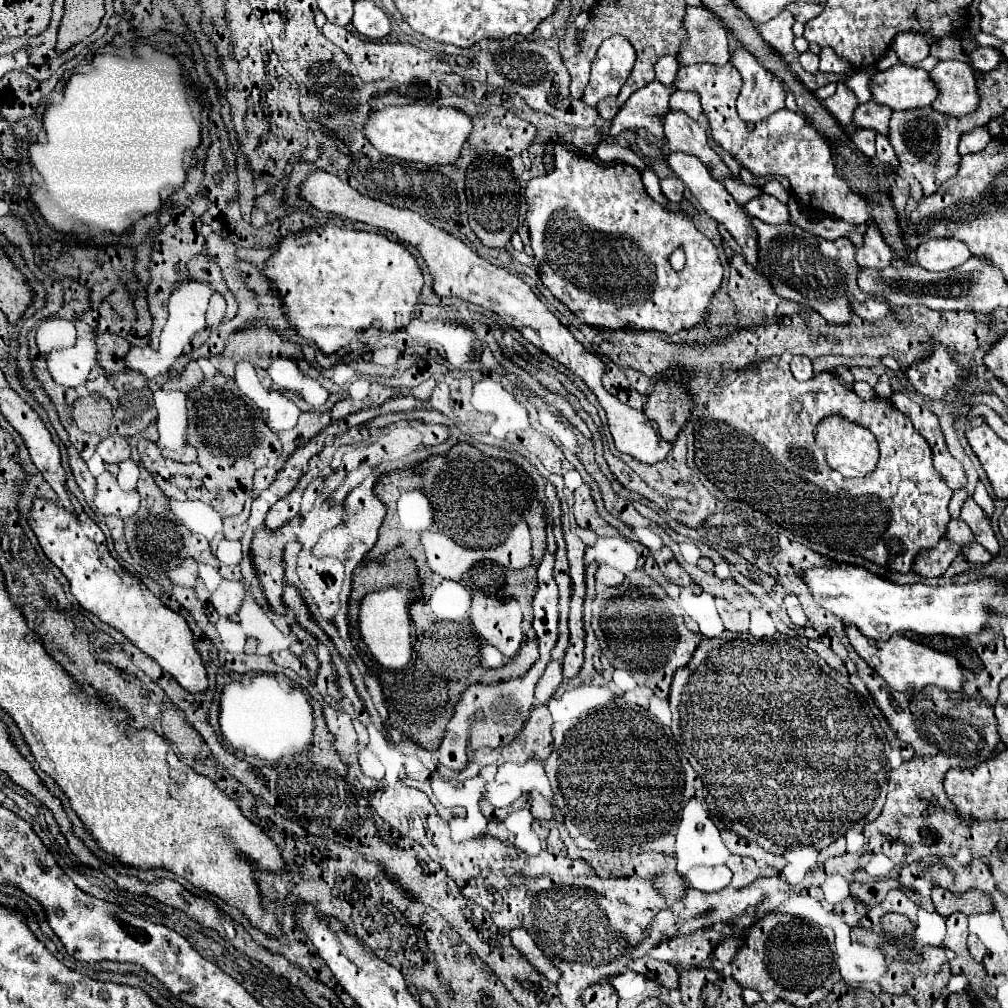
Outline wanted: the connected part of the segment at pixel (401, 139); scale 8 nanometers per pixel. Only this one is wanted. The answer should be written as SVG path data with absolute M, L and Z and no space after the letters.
M415 102L409 106L387 106L383 110L371 110L365 124L365 138L385 156L395 156L405 162L423 162L423 164L449 164L459 158L459 152L471 132L471 118L457 108L433 106L431 103Z

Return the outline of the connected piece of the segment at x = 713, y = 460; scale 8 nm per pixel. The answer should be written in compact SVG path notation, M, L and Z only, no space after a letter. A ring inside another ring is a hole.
M785 360L759 362L743 368L733 380L721 386L695 422L695 464L727 498L741 500L751 508L767 514L781 528L789 530L797 542L815 552L851 552L859 554L887 570L909 574L915 556L923 548L935 546L947 532L951 520L947 504L953 490L941 480L931 464L927 440L913 428L911 420L885 398L861 402L855 392L835 380L831 372L813 376L807 382L795 380ZM791 400L801 402L801 412L793 412ZM841 414L851 422L869 428L881 444L877 468L861 478L843 478L827 466L825 454L815 444L813 426L825 416Z

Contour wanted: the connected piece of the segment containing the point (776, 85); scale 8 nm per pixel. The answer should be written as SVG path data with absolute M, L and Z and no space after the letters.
M739 46L731 56L731 64L743 76L743 88L737 98L737 112L741 120L755 124L785 108L786 93L781 80L765 70L753 54Z

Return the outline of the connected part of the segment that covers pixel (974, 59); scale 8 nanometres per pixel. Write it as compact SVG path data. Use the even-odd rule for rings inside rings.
M983 46L975 48L971 54L967 54L967 58L969 58L971 66L975 66L981 72L989 72L989 70L997 68L999 62L1001 62L1001 54L997 50L983 48Z

